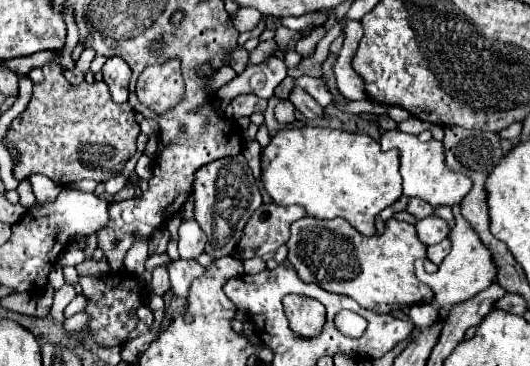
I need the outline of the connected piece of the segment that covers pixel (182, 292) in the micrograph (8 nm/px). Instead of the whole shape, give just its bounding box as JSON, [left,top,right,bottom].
[169,259,205,299]

